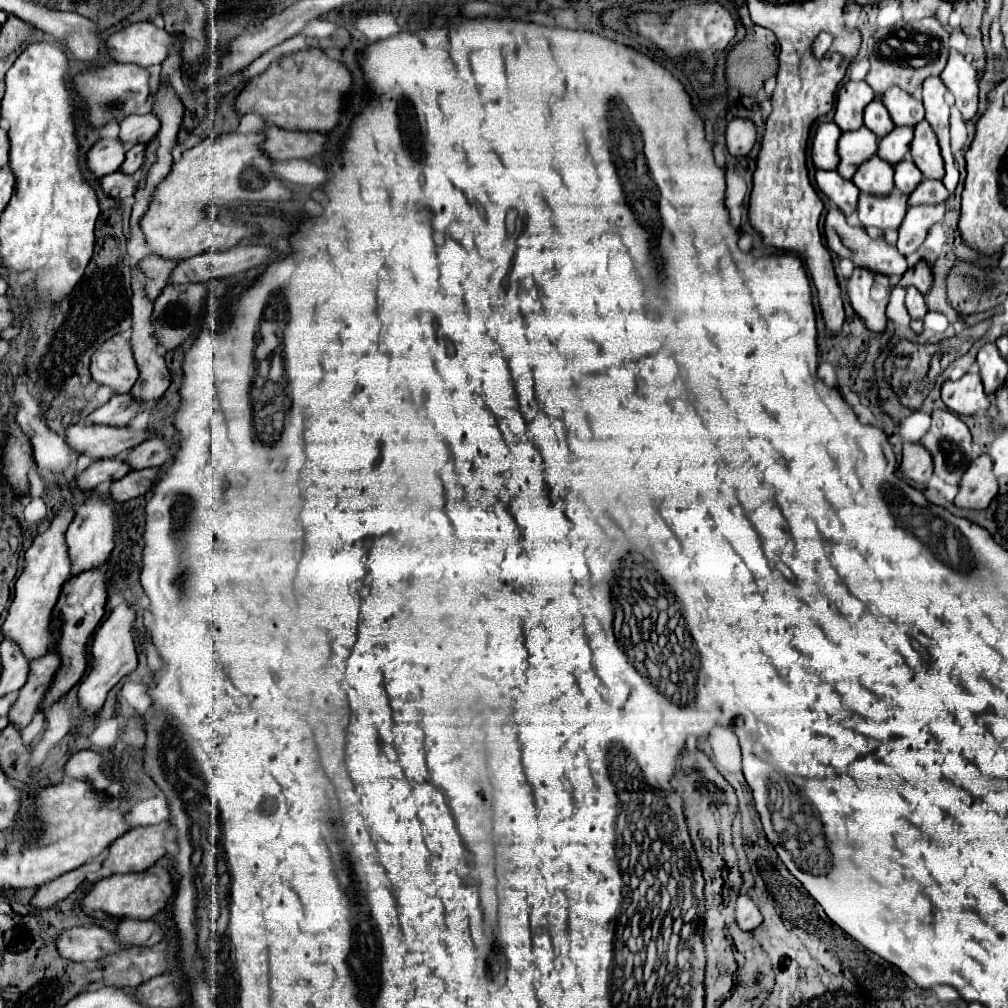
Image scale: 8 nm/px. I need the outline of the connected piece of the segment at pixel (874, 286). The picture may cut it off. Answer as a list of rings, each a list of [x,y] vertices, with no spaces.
[[[855,268],[851,280],[847,282],[847,294],[853,310],[865,322],[865,326],[877,334],[885,332],[885,306],[891,294],[889,278],[883,274],[873,274],[867,268]]]

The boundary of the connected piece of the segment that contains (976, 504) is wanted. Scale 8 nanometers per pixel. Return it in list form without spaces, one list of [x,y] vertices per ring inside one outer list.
[[[987,454],[975,458],[969,470],[963,474],[955,504],[961,508],[987,508],[997,494],[997,478],[993,474],[993,462]]]

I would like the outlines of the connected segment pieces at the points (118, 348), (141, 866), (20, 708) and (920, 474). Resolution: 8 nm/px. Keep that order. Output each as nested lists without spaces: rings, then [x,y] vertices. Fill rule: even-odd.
[[[115,336],[103,342],[91,356],[89,372],[97,384],[109,386],[115,394],[129,392],[139,374],[129,340]]]
[[[169,822],[127,830],[109,846],[109,854],[103,860],[103,866],[111,868],[113,874],[147,870],[159,858],[165,856],[167,828],[169,828]]]
[[[51,650],[47,656],[37,658],[35,662],[29,664],[29,678],[27,678],[25,686],[19,690],[15,706],[11,706],[9,724],[17,726],[17,728],[25,728],[33,720],[59,664],[61,662],[59,662],[59,656],[55,650]]]
[[[919,442],[903,444],[901,472],[917,484],[927,484],[929,478],[933,476],[933,458],[929,450],[925,450],[923,444]]]

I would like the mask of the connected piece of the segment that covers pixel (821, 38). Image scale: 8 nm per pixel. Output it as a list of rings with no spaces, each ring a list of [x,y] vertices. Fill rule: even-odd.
[[[823,32],[823,34],[819,34],[819,36],[817,36],[817,40],[815,40],[815,48],[813,48],[813,54],[815,54],[817,58],[821,58],[823,54],[827,54],[829,46],[831,46],[831,34]]]

